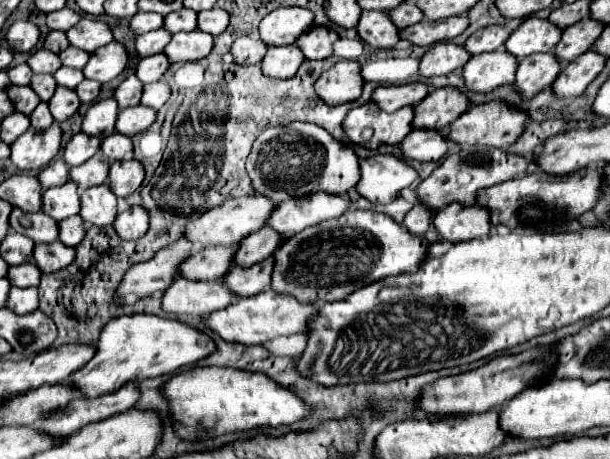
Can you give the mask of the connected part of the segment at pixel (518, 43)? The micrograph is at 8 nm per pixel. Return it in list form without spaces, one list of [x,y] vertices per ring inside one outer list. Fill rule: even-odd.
[[[530,16],[522,20],[522,24],[510,34],[504,48],[516,58],[524,58],[536,52],[552,52],[552,48],[560,42],[560,34],[562,30],[548,20]]]

